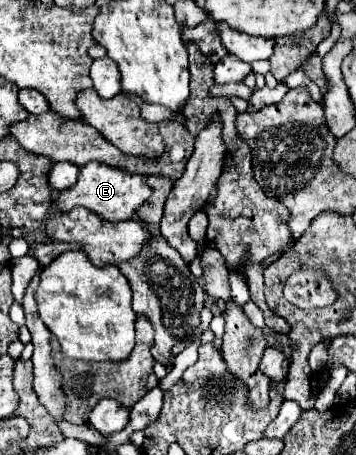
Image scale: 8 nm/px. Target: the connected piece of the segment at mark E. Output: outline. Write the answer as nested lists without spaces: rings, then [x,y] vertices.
[[[91,161],[81,167],[79,181],[57,197],[57,207],[59,211],[71,211],[73,207],[85,207],[89,211],[95,211],[99,217],[107,221],[127,221],[149,199],[149,195],[151,195],[151,187],[147,187],[143,175],[129,173],[125,169],[115,169],[99,161]]]

